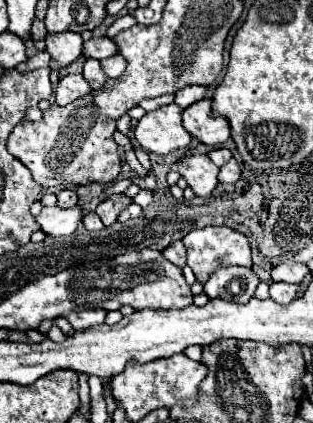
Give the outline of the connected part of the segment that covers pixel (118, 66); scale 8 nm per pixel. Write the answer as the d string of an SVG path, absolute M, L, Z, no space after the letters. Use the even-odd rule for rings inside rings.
M111 56L111 58L105 58L101 62L101 68L103 68L103 74L107 78L115 78L121 74L121 70L125 70L125 58L123 56Z

